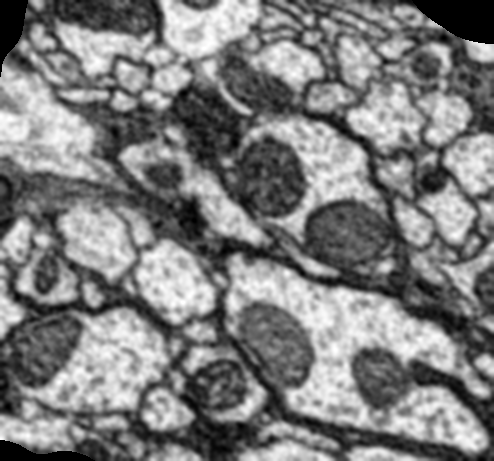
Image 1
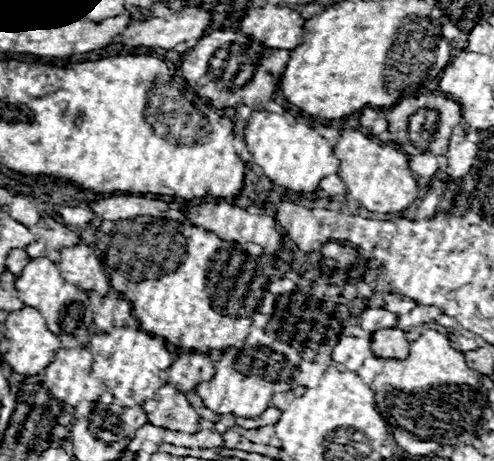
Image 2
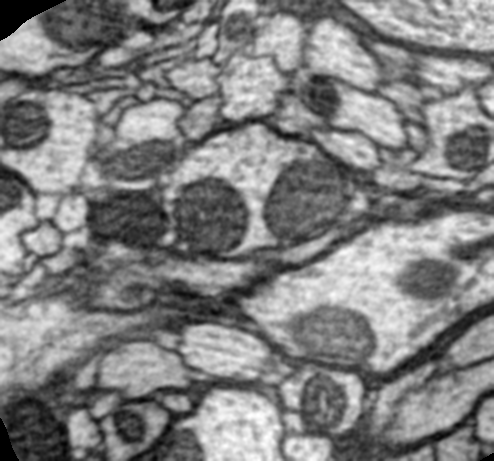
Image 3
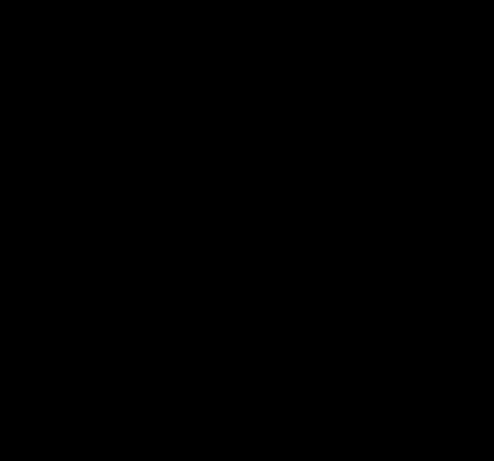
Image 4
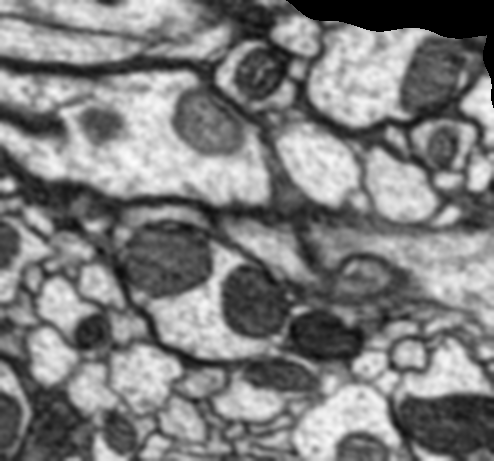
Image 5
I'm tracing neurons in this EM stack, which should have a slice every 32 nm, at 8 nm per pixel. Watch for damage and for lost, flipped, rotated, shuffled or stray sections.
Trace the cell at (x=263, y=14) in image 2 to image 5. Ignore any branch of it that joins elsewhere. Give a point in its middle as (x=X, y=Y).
(x=299, y=34)

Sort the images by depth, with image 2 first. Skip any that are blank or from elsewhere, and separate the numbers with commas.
2, 5, 3, 1

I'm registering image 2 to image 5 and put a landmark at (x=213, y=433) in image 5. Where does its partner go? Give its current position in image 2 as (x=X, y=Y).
(x=205, y=427)

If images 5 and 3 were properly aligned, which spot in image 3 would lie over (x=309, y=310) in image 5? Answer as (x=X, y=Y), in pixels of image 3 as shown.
(x=159, y=243)

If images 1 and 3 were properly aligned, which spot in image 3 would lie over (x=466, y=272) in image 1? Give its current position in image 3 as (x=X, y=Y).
(x=431, y=159)

